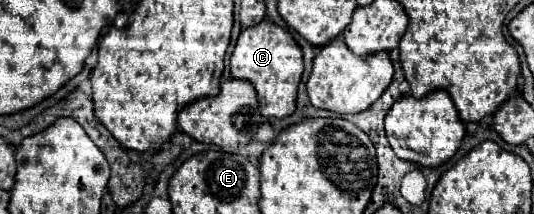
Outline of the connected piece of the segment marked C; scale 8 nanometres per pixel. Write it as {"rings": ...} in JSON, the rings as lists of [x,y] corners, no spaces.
{"rings":[[[263,19],[259,25],[241,31],[231,55],[231,75],[235,79],[247,79],[255,87],[259,99],[259,113],[263,117],[281,119],[295,111],[295,97],[301,73],[303,73],[301,47],[283,27],[271,23],[269,19]]]}

